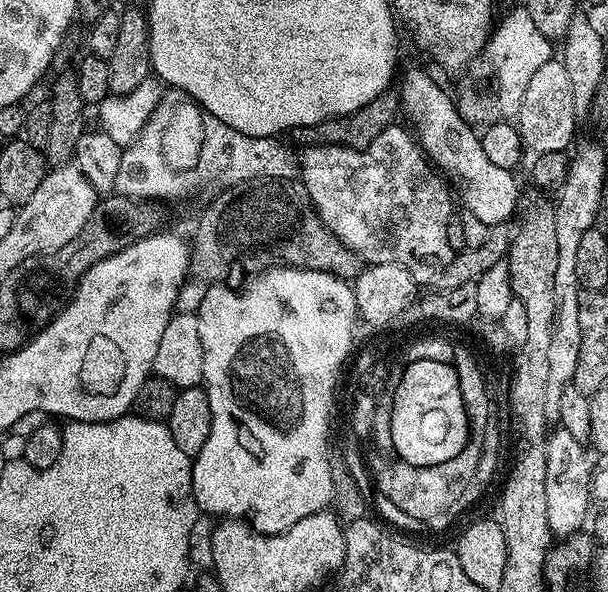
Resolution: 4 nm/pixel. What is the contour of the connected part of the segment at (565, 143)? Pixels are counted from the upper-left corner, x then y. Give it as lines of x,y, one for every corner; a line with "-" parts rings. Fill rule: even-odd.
554,56
547,64
539,67
535,76
531,76
527,83
527,92
523,92
523,104
515,116
522,147
526,151
533,150
534,155
568,151
574,145
573,133
577,130
577,122
579,116
575,112
571,96
570,77
567,76
562,59

